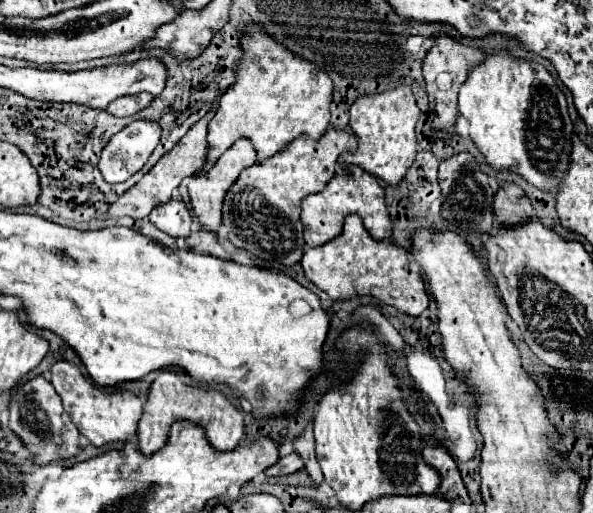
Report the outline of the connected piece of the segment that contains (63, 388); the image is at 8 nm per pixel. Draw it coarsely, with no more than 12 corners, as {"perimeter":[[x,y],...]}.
{"perimeter":[[75,363],[51,367],[51,383],[93,445],[127,441],[143,401],[107,393]]}

